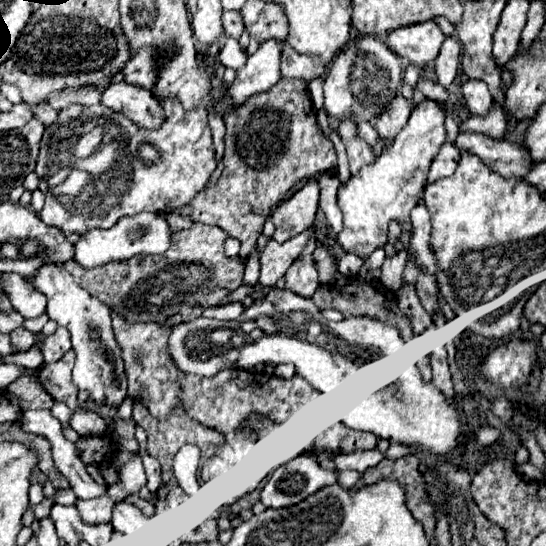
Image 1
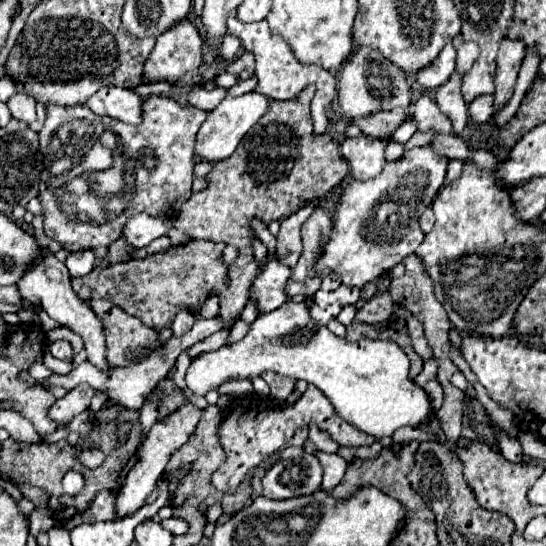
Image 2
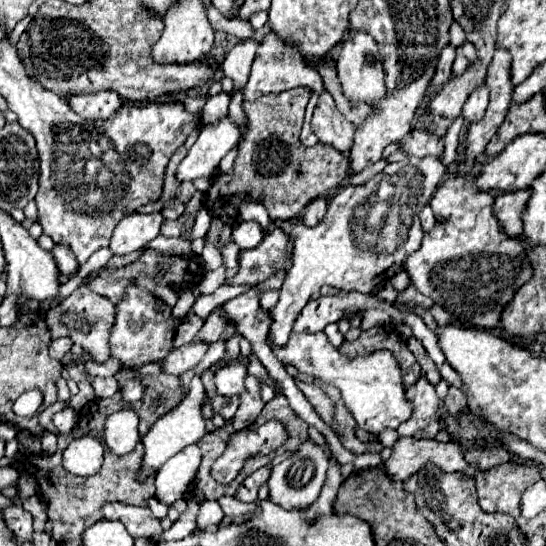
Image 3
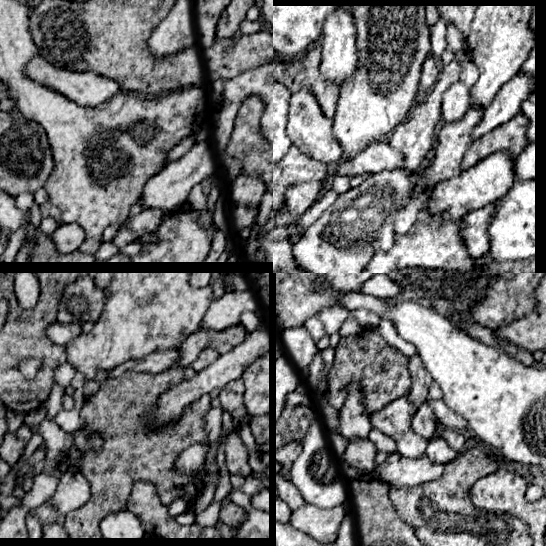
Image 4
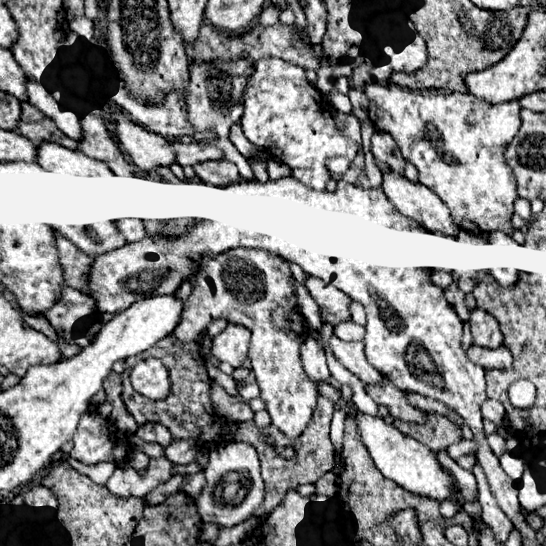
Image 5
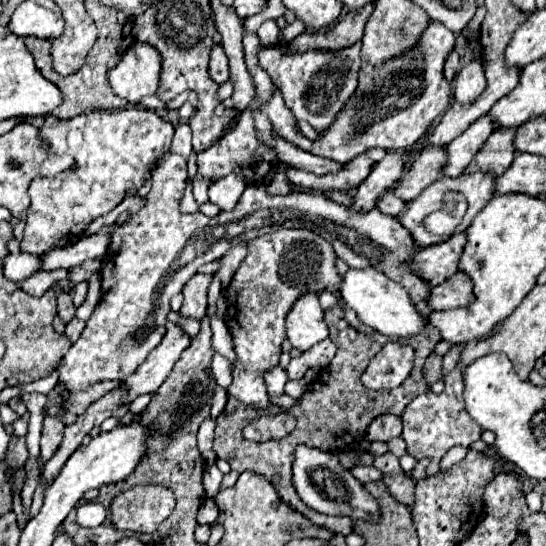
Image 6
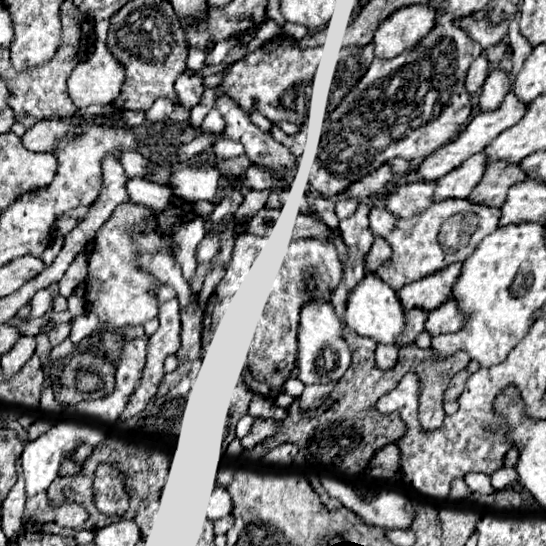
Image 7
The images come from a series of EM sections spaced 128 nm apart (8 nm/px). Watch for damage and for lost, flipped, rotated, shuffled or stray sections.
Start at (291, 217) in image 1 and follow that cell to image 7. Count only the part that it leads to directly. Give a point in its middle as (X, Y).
(167, 340)

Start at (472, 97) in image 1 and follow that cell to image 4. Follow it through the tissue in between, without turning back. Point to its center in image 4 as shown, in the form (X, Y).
(455, 104)

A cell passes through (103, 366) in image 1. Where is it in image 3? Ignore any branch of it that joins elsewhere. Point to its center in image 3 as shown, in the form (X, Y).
(32, 273)

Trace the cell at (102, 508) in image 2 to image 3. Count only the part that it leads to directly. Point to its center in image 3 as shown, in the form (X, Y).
(140, 522)

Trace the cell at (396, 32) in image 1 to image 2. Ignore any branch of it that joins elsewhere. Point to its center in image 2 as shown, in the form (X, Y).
(442, 68)

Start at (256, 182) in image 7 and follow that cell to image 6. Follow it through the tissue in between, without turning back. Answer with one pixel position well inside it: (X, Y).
(355, 173)

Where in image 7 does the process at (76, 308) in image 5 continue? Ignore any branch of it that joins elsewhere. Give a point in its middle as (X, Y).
(445, 319)

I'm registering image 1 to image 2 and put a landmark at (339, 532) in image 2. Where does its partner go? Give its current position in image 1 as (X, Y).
(346, 544)

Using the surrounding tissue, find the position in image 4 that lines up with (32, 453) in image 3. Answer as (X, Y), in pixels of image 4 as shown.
(38, 441)

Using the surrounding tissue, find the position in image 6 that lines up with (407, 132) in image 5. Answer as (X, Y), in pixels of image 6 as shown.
(140, 153)

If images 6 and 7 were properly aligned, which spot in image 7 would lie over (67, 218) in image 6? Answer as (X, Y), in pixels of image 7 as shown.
(42, 224)

